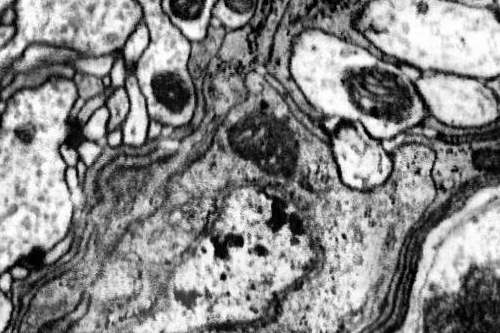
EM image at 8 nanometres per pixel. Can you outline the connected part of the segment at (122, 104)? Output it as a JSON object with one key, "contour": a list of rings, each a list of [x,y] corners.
{"contour":[[[117,87],[117,89],[109,95],[109,99],[107,99],[105,105],[107,105],[107,109],[111,111],[107,129],[113,131],[113,129],[117,129],[117,127],[125,121],[127,113],[129,113],[129,97],[127,97],[127,93],[125,93],[125,87]]]}

